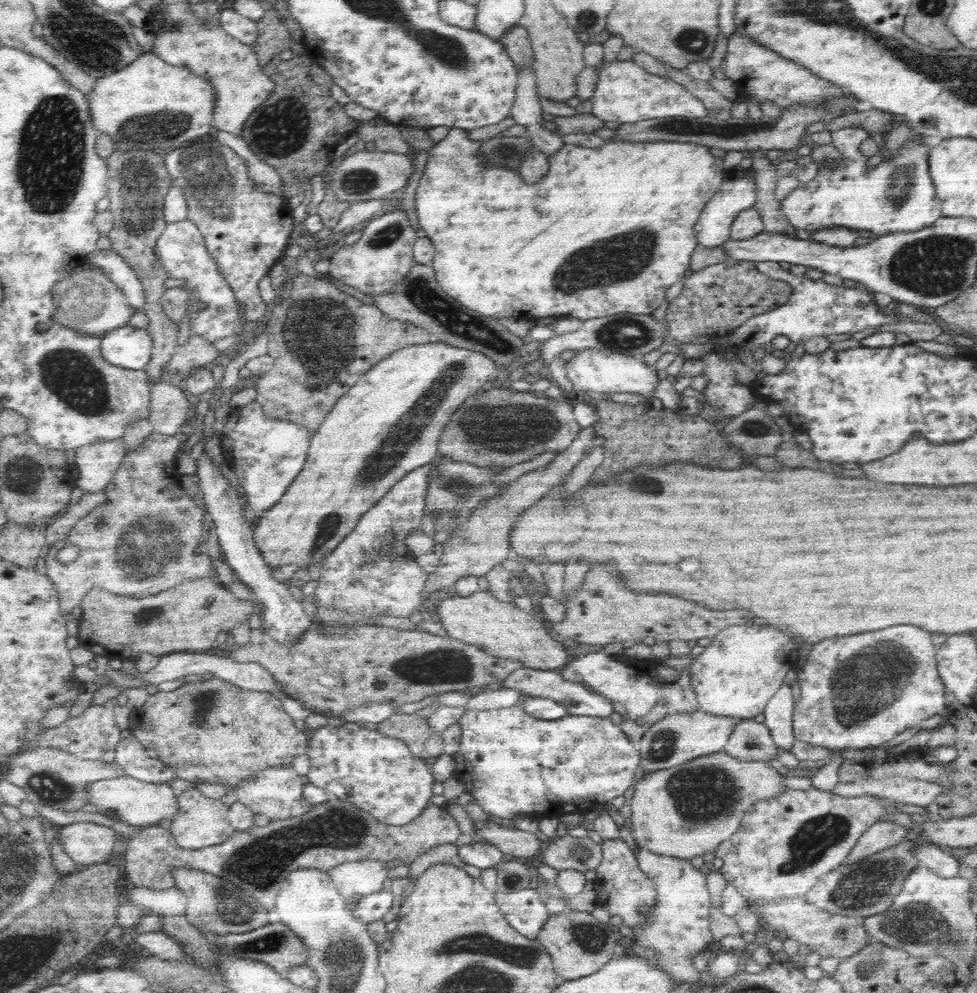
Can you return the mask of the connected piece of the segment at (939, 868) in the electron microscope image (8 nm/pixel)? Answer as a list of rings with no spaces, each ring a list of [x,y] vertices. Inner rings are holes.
[[[918,844],[912,848],[912,856],[918,859],[918,864],[933,870],[942,878],[954,878],[958,875],[958,859],[944,852],[933,844]]]

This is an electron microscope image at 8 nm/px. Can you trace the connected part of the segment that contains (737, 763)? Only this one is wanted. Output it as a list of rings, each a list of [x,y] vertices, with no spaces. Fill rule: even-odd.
[[[723,750],[690,760],[684,764],[678,764],[678,766],[674,766],[674,768],[666,768],[666,770],[656,770],[650,772],[650,774],[644,774],[644,776],[635,784],[632,799],[628,801],[631,806],[632,814],[631,818],[627,820],[627,824],[629,824],[632,831],[633,838],[642,848],[660,856],[673,856],[674,858],[681,858],[682,860],[691,860],[692,858],[696,858],[696,856],[704,856],[704,854],[708,854],[708,852],[715,852],[714,848],[721,842],[724,842],[724,840],[729,840],[738,828],[740,828],[744,812],[750,809],[750,806],[753,804],[756,804],[758,800],[776,798],[776,796],[784,794],[788,789],[789,788],[784,785],[784,777],[780,775],[774,767],[770,767],[764,761],[742,761],[733,758]]]

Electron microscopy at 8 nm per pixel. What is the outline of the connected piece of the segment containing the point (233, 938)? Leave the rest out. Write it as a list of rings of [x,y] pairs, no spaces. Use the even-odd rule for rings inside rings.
[[[283,922],[268,923],[262,928],[256,928],[256,930],[242,934],[217,935],[211,937],[211,941],[213,948],[219,954],[263,962],[266,966],[282,974],[289,968],[304,965],[305,960],[309,957],[305,944]]]

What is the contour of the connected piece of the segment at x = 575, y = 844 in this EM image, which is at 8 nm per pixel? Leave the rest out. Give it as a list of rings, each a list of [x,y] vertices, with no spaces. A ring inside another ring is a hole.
[[[565,835],[550,839],[540,852],[543,862],[556,870],[578,870],[585,873],[595,870],[602,862],[603,850],[600,844],[594,843],[587,836],[576,838]]]

